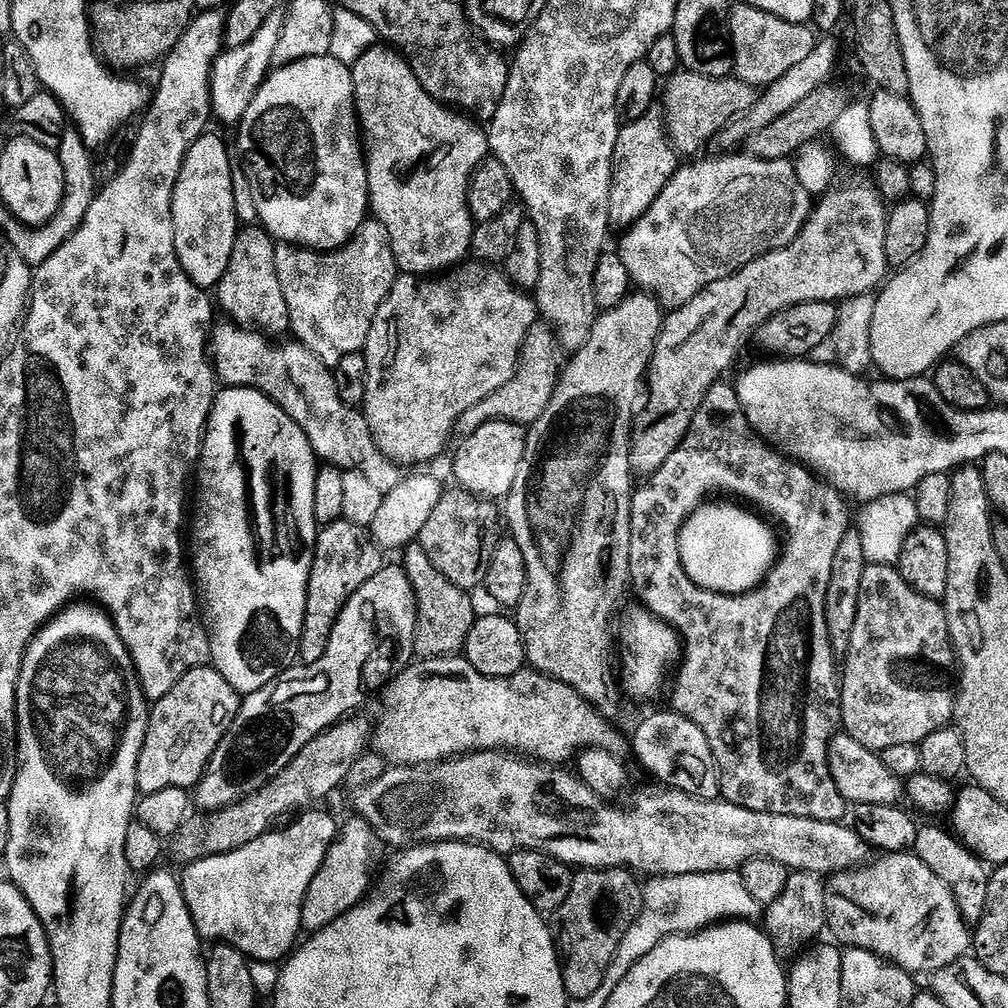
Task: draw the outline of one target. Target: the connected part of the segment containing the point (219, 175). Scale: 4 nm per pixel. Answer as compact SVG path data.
M212 130L205 131L184 155L182 170L172 192L176 253L184 273L205 290L215 289L220 283L226 266L230 266L230 254L234 254L236 233L242 227L235 212L234 194L237 191L237 185L232 185L232 160L223 138L215 136Z

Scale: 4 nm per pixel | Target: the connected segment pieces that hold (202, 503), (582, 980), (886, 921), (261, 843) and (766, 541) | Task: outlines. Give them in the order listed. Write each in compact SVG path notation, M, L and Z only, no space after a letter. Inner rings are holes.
M225 387L217 395L212 412L208 415L208 427L200 449L198 480L200 493L196 496L196 513L191 513L192 540L190 536L190 568L194 573L194 584L199 599L206 609L206 620L210 625L210 660L215 668L241 694L260 692L273 683L296 659L300 639L306 636L304 630L304 611L308 605L308 579L312 573L312 553L316 546L318 525L314 514L314 494L316 493L316 474L318 457L312 451L308 435L304 433L286 413L268 396L253 388Z
M625 867L575 873L570 894L558 909L558 955L564 970L564 989L573 1001L588 1000L600 987L605 987L608 968L616 957L620 939L641 910L642 884L635 878Z
M908 850L889 852L881 855L881 860L876 860L857 872L845 870L835 873L831 877L830 888L831 891L832 888L836 891L836 897L831 897L827 919L831 930L833 928L836 931L837 941L845 940L845 945L873 952L875 956L889 960L909 974L933 974L969 955L970 928L952 889L934 870L930 870L927 859L920 857L919 860L910 853L912 852Z
M269 830L238 850L221 856L208 856L205 860L194 860L185 867L188 869L185 870L184 876L182 875L184 901L190 910L192 921L196 924L196 931L205 941L229 944L253 961L280 959L283 961L293 951L297 943L296 935L301 935L302 932L300 926L302 899L299 892L292 894L278 892L278 860L280 860L278 854L294 852L286 850L288 846L296 846L296 832Z
M704 504L701 508L699 505L688 517L680 532L681 562L687 577L695 585L719 594L744 595L755 591L767 579L778 560L778 544L776 548L776 536L771 528L773 525L763 515L752 512L736 504Z

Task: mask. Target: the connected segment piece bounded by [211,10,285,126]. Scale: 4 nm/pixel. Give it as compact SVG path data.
M277 10L270 14L270 18L266 18L266 22L262 22L262 30L258 30L258 34L254 34L254 38L246 42L246 46L221 51L220 57L212 67L212 111L215 119L225 120L232 126L239 125L254 94L270 75L274 46L278 46L278 38L284 29L284 17L285 13Z

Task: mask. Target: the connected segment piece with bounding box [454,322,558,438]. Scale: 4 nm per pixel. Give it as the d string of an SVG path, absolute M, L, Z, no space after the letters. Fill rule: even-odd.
M536 322L528 331L528 350L530 348L530 363L523 361L521 363L520 376L515 377L503 386L500 391L488 395L482 399L476 406L466 410L456 423L455 435L463 438L469 436L474 430L480 429L486 421L499 419L503 417L508 410L518 410L521 406L530 403L531 421L535 421L541 416L552 399L552 394L556 389L558 376L554 371L552 373L552 352L556 350L556 342L551 327L544 322Z

